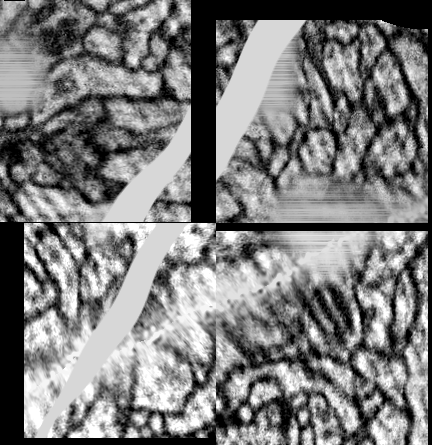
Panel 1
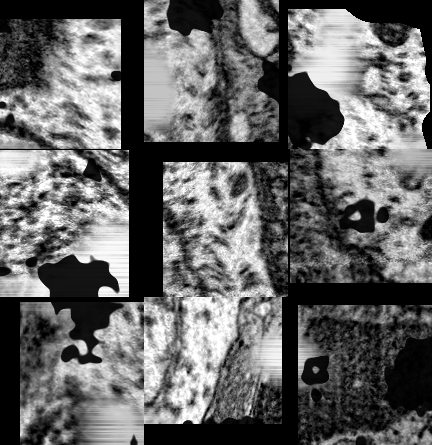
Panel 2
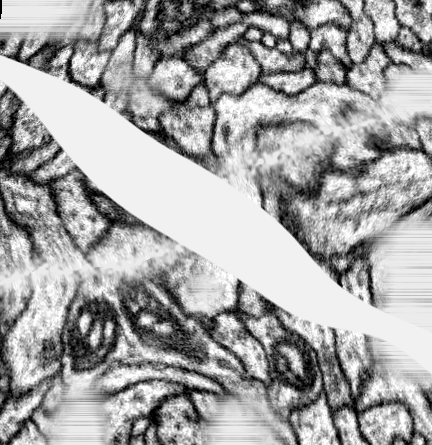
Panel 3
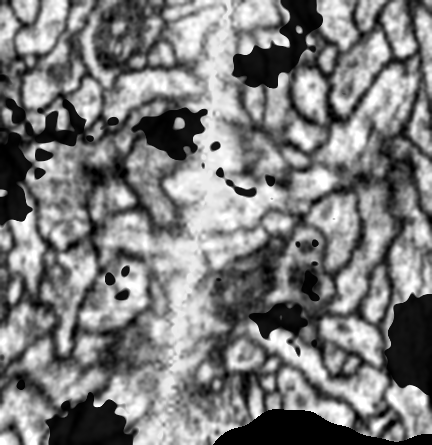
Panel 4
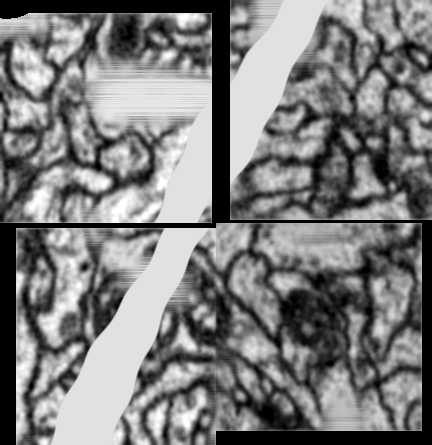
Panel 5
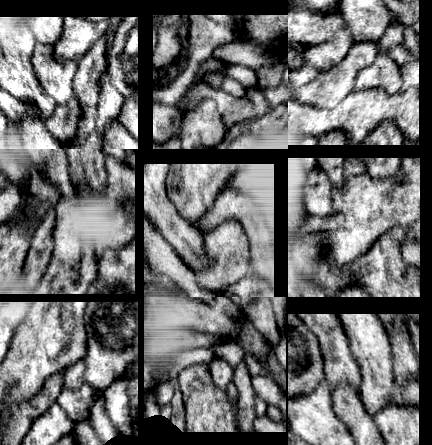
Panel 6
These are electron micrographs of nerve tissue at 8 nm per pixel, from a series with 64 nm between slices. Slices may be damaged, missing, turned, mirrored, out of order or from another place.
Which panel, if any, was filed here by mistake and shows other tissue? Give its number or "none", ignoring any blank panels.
2

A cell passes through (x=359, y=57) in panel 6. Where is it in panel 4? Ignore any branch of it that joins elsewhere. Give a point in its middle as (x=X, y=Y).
(x=86, y=105)

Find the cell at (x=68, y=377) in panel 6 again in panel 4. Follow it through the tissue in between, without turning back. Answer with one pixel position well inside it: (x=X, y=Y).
(x=334, y=358)

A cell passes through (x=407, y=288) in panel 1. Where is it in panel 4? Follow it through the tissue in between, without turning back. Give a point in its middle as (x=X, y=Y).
(x=374, y=310)

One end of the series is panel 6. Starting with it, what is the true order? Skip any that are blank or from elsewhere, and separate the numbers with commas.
6, 3, 5, 1, 4

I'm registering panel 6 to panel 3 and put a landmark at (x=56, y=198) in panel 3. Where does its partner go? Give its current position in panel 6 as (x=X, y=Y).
(x=74, y=159)

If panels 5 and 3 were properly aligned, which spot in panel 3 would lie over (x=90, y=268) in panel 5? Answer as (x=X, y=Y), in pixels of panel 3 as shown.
(x=67, y=294)

